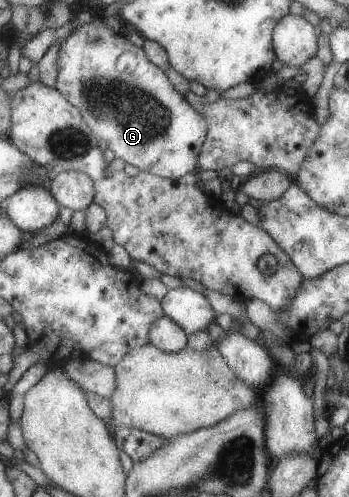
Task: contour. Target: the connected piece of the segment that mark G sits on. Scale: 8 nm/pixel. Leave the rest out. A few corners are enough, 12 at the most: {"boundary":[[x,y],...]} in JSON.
{"boundary":[[101,18],[58,46],[54,88],[114,158],[170,180],[208,128]]}

